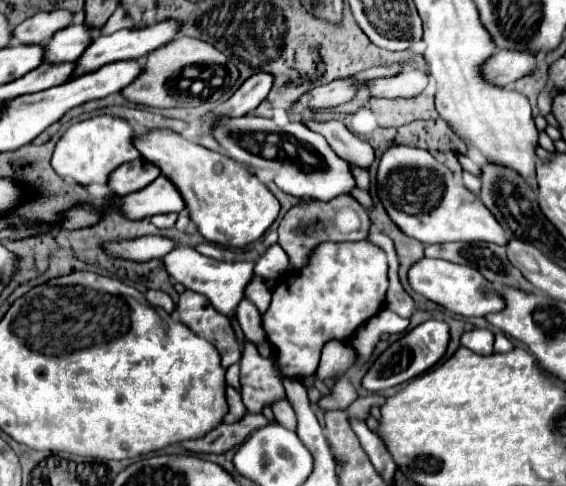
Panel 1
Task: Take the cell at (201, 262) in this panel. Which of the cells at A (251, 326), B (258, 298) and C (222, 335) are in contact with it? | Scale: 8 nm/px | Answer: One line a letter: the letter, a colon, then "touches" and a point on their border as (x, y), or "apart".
A: touches (237, 305)
B: touches (245, 285)
C: touches (209, 301)

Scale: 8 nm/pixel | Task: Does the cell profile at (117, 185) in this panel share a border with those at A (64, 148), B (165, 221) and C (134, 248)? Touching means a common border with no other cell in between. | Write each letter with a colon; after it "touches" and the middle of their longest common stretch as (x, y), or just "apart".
A: touches (120, 165)
B: apart
C: apart

